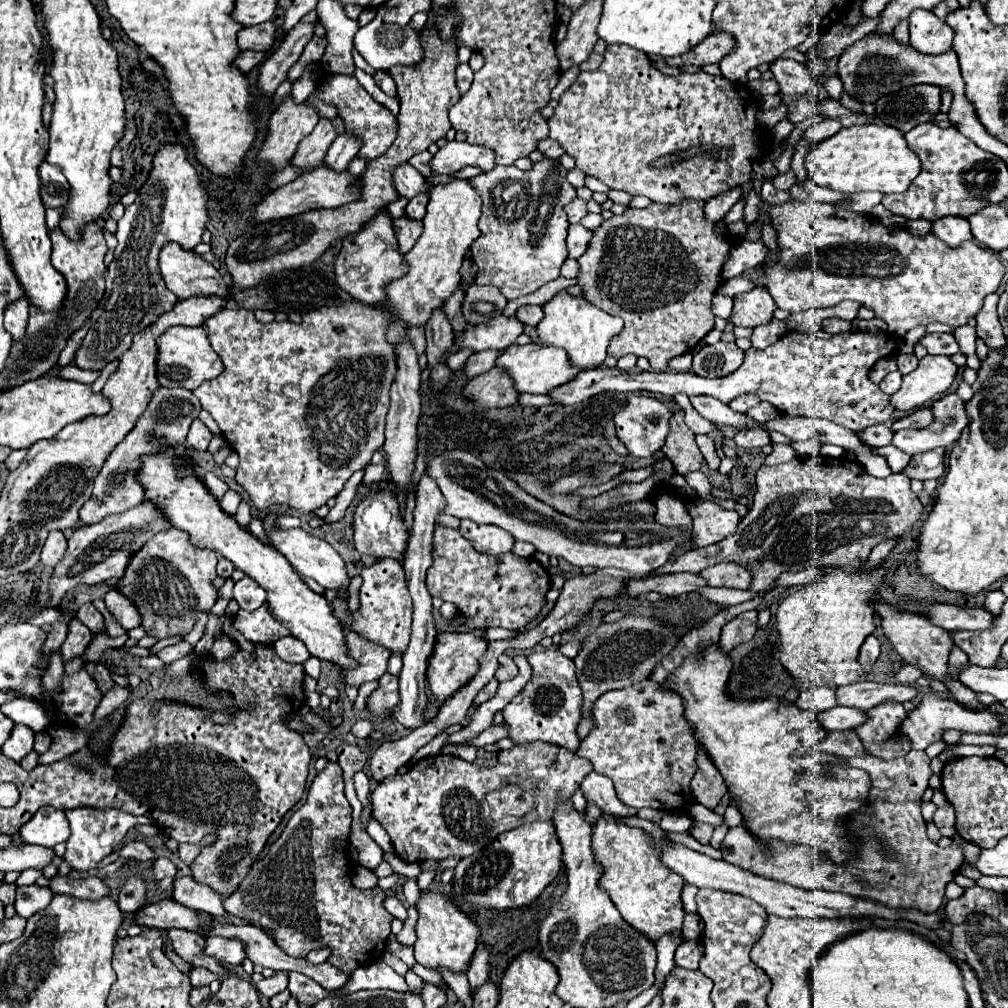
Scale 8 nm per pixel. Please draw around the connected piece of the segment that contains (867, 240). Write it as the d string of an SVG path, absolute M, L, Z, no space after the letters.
M799 184L790 188L792 202L770 206L766 214L778 232L778 262L762 270L752 268L742 276L766 286L778 308L794 312L804 312L812 308L830 308L842 300L862 302L872 308L880 320L888 324L888 332L894 336L904 336L910 328L918 324L942 322L948 326L964 326L972 316L976 316L988 294L998 292L1004 266L996 254L974 242L964 242L960 246L948 246L932 232L924 236L914 236L906 228L884 226L874 216L854 214L848 210L838 210L830 204L820 204L808 200L808 192Z

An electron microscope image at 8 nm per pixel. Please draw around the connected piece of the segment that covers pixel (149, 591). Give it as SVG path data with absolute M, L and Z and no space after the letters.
M176 528L158 532L146 548L132 556L130 568L126 568L126 574L120 578L118 590L134 600L148 636L156 636L158 640L176 634L186 636L192 630L198 612L210 610L216 602L216 590L212 586L216 562L216 554L194 546L186 532Z

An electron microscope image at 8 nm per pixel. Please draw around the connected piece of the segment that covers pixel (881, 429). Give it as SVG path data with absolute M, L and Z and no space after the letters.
M876 424L876 426L866 428L866 432L858 432L858 436L862 442L866 442L870 446L888 446L894 432L886 424L880 424L880 426Z

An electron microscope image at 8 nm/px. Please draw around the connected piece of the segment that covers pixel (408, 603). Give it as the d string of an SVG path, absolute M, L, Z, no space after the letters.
M386 558L378 560L370 568L362 570L364 584L360 588L360 610L354 612L352 630L366 640L386 646L392 652L404 652L406 644L410 642L410 626L412 626L412 598L408 592L404 568L398 560Z

